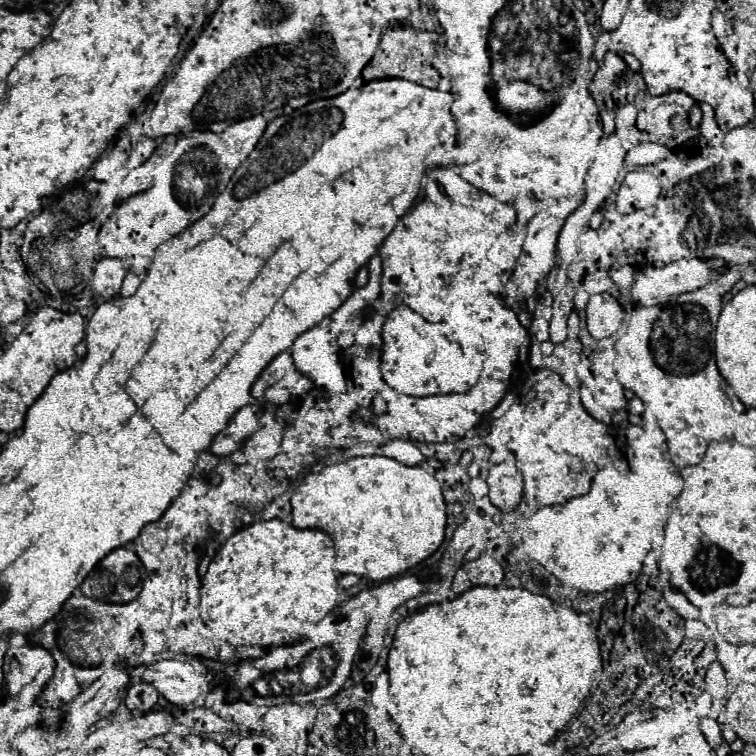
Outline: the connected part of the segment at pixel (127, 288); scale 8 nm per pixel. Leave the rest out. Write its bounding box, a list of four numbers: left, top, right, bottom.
[122,271,142,297]

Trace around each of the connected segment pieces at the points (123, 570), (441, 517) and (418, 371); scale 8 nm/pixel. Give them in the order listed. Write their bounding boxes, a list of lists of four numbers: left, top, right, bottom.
[[80,543,148,603],[292,455,448,582],[382,305,484,397]]

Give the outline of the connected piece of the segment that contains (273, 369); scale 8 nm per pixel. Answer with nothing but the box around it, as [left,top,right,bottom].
[250,351,292,399]

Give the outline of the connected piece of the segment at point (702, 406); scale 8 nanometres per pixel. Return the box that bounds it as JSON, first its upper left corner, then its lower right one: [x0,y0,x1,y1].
[616,265,740,469]

